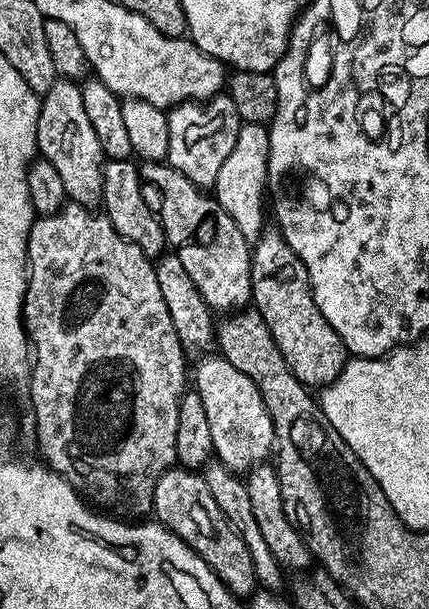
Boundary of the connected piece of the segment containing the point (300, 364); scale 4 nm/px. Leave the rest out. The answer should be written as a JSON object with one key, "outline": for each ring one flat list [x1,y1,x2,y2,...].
{"outline":[[265,227,260,239,255,241,252,278,252,304,266,322,274,342,278,342,286,366,290,366,296,379,309,389,323,390,333,384,344,371,346,349,330,322,322,318,322,310,318,310,314,302,306,266,302,266,302,258,294,254,279,227]]}

